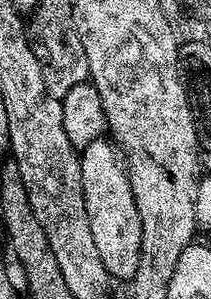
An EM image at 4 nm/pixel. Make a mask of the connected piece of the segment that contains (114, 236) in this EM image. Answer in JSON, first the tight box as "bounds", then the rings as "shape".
{"bounds":[80,137,142,280],"shape":[[[107,137],[94,140],[80,154],[82,168],[82,192],[86,200],[86,216],[90,216],[90,236],[94,236],[94,245],[98,248],[98,256],[113,280],[130,280],[134,272],[138,272],[138,260],[142,252],[142,220],[138,216],[138,204],[134,200],[134,192],[130,188],[126,163],[120,153],[119,146]]]}

